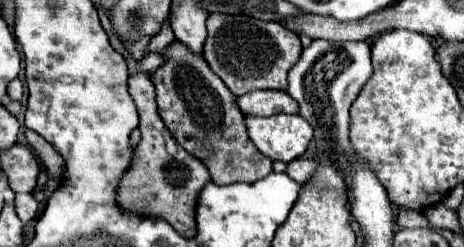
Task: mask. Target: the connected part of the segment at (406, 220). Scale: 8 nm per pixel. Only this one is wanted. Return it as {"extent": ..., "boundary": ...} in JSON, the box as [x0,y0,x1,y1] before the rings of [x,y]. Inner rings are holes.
{"extent":[396,209,428,227],"boundary":[[[406,209],[406,211],[400,211],[398,213],[398,221],[396,221],[400,227],[428,227],[428,221],[426,217],[422,215],[420,211],[412,211],[412,209]]]}

